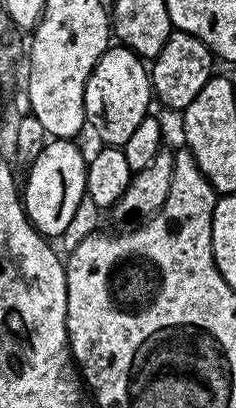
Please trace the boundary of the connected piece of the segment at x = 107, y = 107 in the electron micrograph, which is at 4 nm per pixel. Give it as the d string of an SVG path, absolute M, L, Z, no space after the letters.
M111 47L96 63L84 87L84 111L87 126L106 147L121 147L132 136L132 131L151 112L152 90L150 74L143 58L125 47Z

